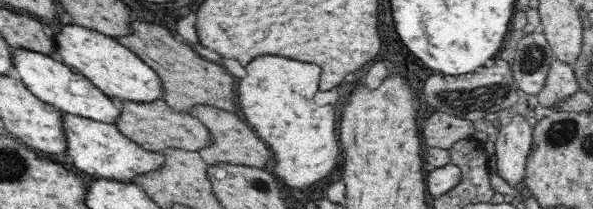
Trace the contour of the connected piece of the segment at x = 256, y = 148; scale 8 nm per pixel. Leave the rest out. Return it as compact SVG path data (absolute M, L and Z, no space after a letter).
M193 105L187 113L196 117L207 127L209 136L211 136L211 144L203 149L199 149L199 155L208 165L215 163L232 163L233 165L250 165L268 171L271 163L271 153L269 149L259 141L259 137L255 131L242 119L238 113L231 113L226 109L219 109L213 105Z

